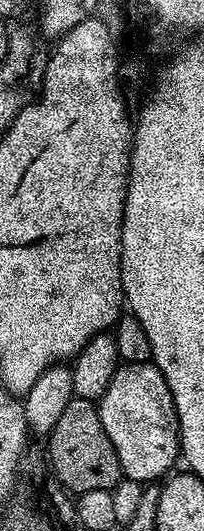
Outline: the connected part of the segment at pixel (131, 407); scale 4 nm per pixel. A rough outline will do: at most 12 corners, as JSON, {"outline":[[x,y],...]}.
{"outline":[[153,362],[119,366],[96,406],[125,478],[179,462],[172,389]]}

